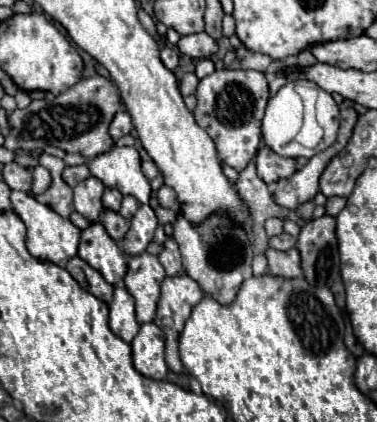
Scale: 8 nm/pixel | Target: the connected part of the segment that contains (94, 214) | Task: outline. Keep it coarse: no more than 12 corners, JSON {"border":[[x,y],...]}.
{"border":[[96,177],[74,187],[74,209],[88,221],[102,213],[104,185]]}

